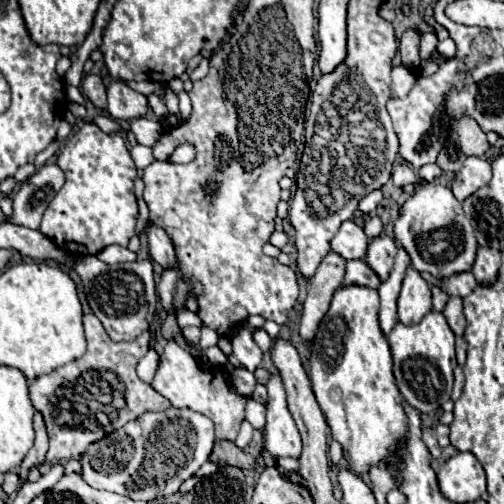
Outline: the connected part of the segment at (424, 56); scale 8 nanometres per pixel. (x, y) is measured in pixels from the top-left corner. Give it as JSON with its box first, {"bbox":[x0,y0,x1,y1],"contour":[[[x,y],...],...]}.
{"bbox":[419,33,438,60],"contour":[[[421,33],[419,55],[421,60],[430,60],[436,51],[438,39],[436,33]]]}

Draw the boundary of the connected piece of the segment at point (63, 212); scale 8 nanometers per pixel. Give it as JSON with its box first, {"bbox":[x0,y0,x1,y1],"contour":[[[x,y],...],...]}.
{"bbox":[40,122,138,256],"contour":[[[82,122],[66,140],[56,164],[66,170],[66,184],[48,204],[40,232],[72,256],[98,254],[110,244],[126,246],[136,234],[138,204],[134,196],[136,166],[122,136],[104,134],[96,124]]]}

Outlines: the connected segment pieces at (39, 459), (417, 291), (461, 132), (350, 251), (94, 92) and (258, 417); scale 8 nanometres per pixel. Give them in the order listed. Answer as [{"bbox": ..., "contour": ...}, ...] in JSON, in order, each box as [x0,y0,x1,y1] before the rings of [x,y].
[{"bbox":[19,412,48,482],"contour":[[[40,412],[34,414],[34,430],[36,430],[36,440],[34,440],[34,446],[30,448],[30,452],[26,454],[21,466],[19,476],[26,482],[28,470],[32,466],[40,466],[46,462],[46,452],[48,452],[48,432],[46,432],[46,426],[44,426],[44,418]]]},{"bbox":[398,268,432,324],"contour":[[[408,268],[402,292],[398,296],[398,318],[402,324],[416,324],[432,310],[432,294],[428,282],[416,272],[414,268]]]},{"bbox":[438,118,490,172],"contour":[[[462,118],[452,126],[452,134],[448,134],[448,142],[438,156],[438,166],[444,172],[458,172],[466,158],[478,156],[482,158],[490,150],[486,134],[472,122],[470,118]]]},{"bbox":[332,220,368,260],"contour":[[[352,220],[344,222],[344,224],[340,226],[336,238],[332,240],[332,250],[336,250],[338,254],[342,254],[346,260],[366,258],[368,236],[366,236],[364,228],[360,228],[360,226],[354,224]]]},{"bbox":[80,74,106,110],"contour":[[[86,74],[80,86],[82,94],[100,110],[106,110],[106,86],[100,76],[96,74]]]},{"bbox":[246,402,266,434],"contour":[[[248,402],[248,410],[246,410],[246,420],[252,424],[252,428],[260,430],[264,434],[266,428],[266,406],[258,404],[258,402]]]}]

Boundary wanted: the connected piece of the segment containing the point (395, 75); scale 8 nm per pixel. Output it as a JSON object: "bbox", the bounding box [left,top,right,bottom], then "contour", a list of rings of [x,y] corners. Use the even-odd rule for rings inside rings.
{"bbox":[392,66,416,98],"contour":[[[404,66],[392,68],[392,98],[404,98],[416,80],[416,70],[408,70]]]}

